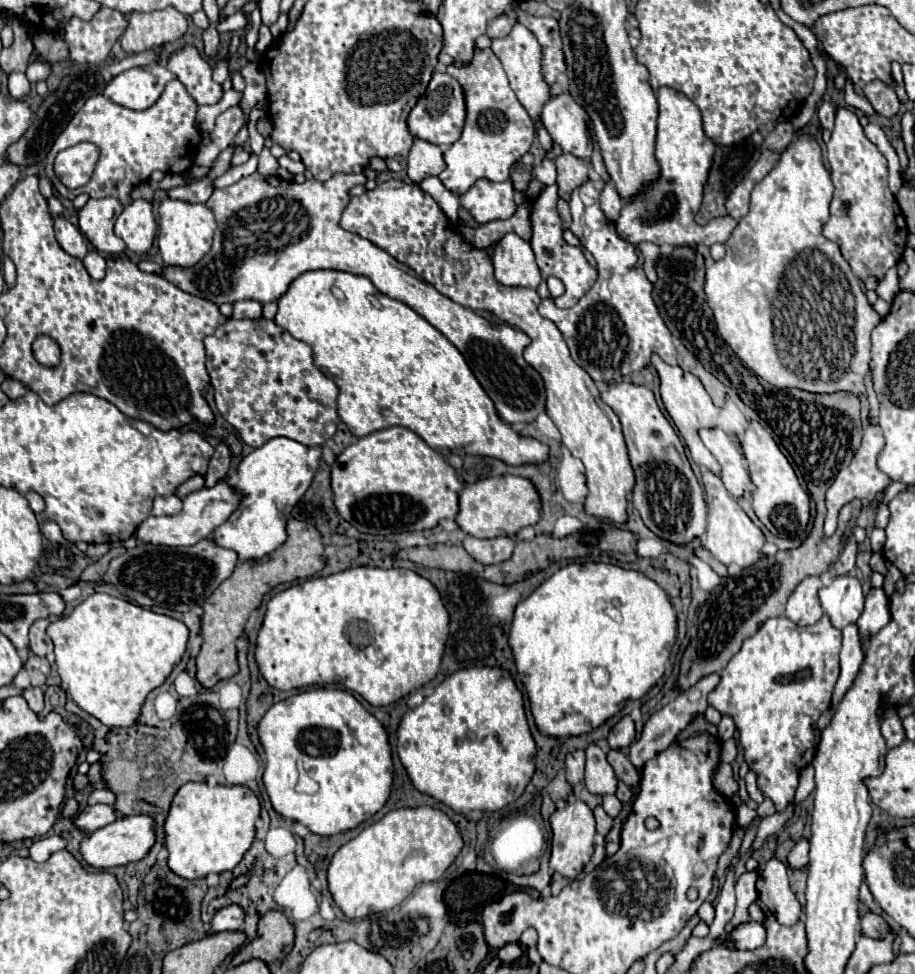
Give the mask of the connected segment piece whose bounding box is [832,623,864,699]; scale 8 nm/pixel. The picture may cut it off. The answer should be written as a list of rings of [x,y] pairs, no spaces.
[[[849,624],[842,630],[842,646],[839,653],[840,675],[838,683],[834,687],[834,699],[840,699],[844,691],[852,685],[852,679],[856,677],[856,671],[863,662],[864,654],[862,650],[862,641],[856,624]]]

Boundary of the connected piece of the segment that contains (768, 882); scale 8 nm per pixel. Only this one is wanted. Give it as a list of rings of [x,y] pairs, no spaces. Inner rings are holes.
[[[772,857],[764,863],[756,887],[758,887],[758,897],[768,909],[772,909],[778,923],[792,927],[800,921],[802,905],[792,893],[786,865],[778,857]]]

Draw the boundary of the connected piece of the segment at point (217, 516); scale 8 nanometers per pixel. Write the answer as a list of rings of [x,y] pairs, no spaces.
[[[220,481],[214,487],[206,487],[200,491],[190,493],[184,499],[184,509],[178,515],[170,515],[170,517],[148,517],[144,519],[138,527],[134,537],[142,543],[152,543],[152,545],[168,545],[168,547],[184,547],[184,545],[196,545],[200,539],[208,537],[216,527],[220,527],[230,513],[238,507],[240,495],[234,493],[234,489]]]

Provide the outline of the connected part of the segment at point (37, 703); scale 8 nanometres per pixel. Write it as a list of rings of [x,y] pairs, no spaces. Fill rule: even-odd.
[[[40,687],[24,689],[22,697],[28,701],[28,705],[30,705],[30,709],[32,709],[32,711],[36,711],[36,713],[40,713],[40,711],[42,711],[42,707],[44,707],[44,691],[42,691]]]

